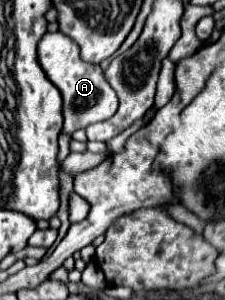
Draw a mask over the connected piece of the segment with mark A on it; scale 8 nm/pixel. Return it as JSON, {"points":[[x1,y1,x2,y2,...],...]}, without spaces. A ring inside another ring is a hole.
{"points":[[46,33,38,43,38,61,48,75,48,79,60,89,64,105,64,127,62,133,72,135,76,129,84,129,96,121,104,121,112,117,118,109,118,97,114,89,108,85,104,71,100,65,86,63,80,59,80,49,76,41,72,41,64,33]]}

